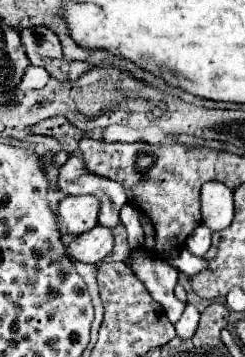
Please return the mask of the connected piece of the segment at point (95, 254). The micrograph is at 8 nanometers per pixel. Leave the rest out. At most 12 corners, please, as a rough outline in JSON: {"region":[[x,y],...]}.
{"region":[[97,225],[81,233],[67,255],[101,263],[113,251],[113,231]]}

